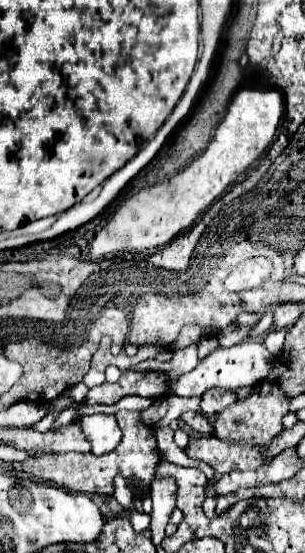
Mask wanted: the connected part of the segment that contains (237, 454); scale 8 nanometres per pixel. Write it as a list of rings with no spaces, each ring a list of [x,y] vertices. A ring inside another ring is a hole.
[[[202,436],[188,448],[188,457],[206,462],[218,474],[232,470],[256,470],[262,466],[262,456],[264,454],[250,444],[222,444],[222,440],[214,436]]]

